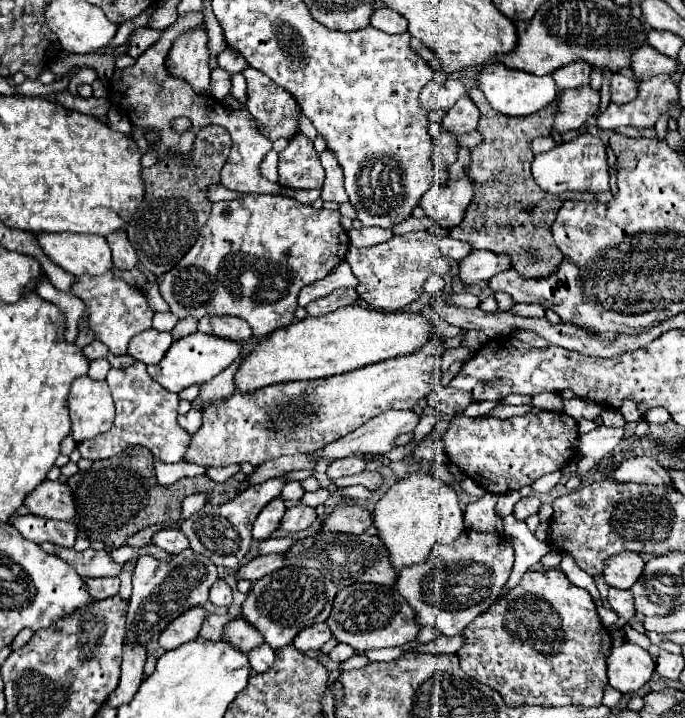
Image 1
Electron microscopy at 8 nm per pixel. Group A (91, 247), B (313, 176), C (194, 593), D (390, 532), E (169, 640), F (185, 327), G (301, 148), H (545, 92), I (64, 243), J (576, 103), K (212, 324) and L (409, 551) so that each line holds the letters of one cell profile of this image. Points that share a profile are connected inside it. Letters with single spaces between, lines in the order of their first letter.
A I
B G
C
D L
E
F
H
J
K

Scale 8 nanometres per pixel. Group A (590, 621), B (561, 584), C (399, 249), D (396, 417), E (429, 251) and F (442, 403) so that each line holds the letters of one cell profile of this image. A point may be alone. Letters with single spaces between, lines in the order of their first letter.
A B
C E
D
F

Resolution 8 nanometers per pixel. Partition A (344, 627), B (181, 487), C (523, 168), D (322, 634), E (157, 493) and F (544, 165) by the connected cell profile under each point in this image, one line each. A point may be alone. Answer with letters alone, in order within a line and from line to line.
A
B E
C
D
F

